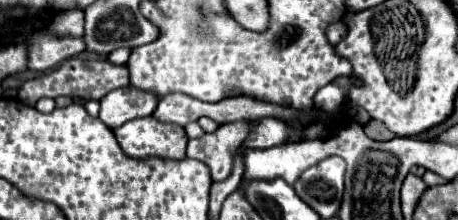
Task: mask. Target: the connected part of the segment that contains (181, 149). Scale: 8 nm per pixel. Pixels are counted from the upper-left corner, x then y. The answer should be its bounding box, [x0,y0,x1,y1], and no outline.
[113,117,185,159]

